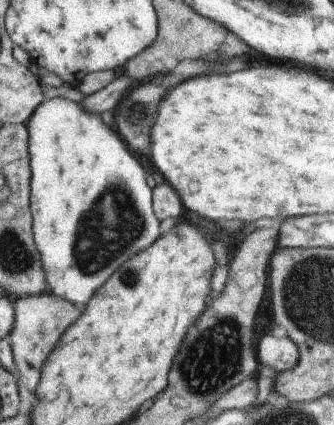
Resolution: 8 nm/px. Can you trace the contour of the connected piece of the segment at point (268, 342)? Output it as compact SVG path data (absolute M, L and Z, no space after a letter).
M265 335L261 338L260 359L263 366L276 372L292 369L300 361L300 346L289 336L277 338Z

